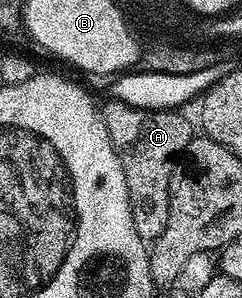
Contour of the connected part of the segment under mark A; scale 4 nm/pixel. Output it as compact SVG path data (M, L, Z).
M114 98L108 99L108 101L107 105L102 105L101 115L105 122L105 130L109 130L113 150L121 162L121 170L125 170L125 186L129 190L129 202L133 210L133 226L137 226L137 234L144 242L153 242L161 234L161 230L165 230L165 226L169 222L171 176L175 172L177 161L189 146L193 135L193 124L179 110L139 109Z

